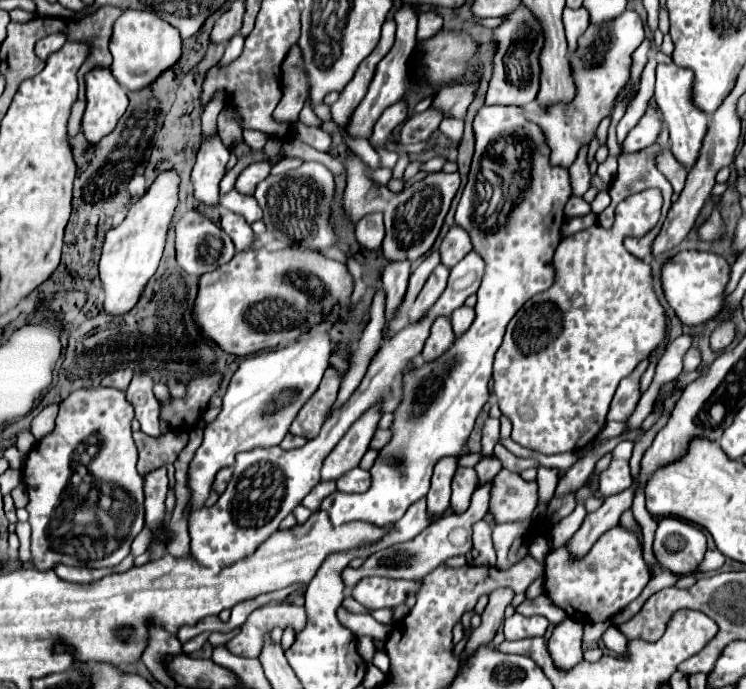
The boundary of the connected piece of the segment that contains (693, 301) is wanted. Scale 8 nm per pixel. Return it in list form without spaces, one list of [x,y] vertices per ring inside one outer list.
[[[680,251],[662,265],[662,291],[668,305],[674,309],[678,319],[686,325],[700,325],[722,313],[724,307],[724,285],[728,282],[730,263],[714,253]]]

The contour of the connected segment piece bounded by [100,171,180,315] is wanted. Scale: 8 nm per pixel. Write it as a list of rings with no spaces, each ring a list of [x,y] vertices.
[[[174,171],[160,173],[144,197],[130,207],[124,223],[106,233],[100,257],[100,281],[106,295],[104,311],[108,315],[124,315],[130,311],[138,303],[150,277],[156,273],[166,241],[166,229],[178,205],[178,183]]]

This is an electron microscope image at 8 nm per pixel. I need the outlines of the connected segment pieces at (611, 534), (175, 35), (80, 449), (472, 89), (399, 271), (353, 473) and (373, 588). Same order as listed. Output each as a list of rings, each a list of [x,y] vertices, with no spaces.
[[[618,525],[602,533],[594,547],[578,559],[568,551],[566,543],[558,549],[550,549],[544,561],[544,579],[544,593],[554,605],[562,607],[570,619],[580,623],[598,623],[608,621],[634,601],[650,581],[650,573],[642,559],[638,535]]]
[[[122,11],[122,15],[114,23],[114,33],[110,39],[112,65],[110,71],[118,79],[122,87],[128,91],[136,91],[148,87],[164,69],[172,67],[182,55],[182,39],[178,29],[160,19],[150,11]]]
[[[78,389],[60,403],[54,431],[26,455],[22,481],[28,493],[28,523],[32,525],[32,563],[38,571],[50,571],[56,565],[114,567],[130,553],[130,543],[144,527],[144,479],[136,471],[138,451],[130,431],[132,419],[134,409],[124,391]]]
[[[478,71],[478,79],[474,79],[472,85],[468,83],[454,83],[450,87],[444,87],[436,93],[434,97],[434,107],[438,107],[440,111],[446,113],[446,117],[456,117],[456,119],[464,119],[466,117],[466,109],[472,103],[476,91],[478,91],[478,83],[482,79],[482,73]]]
[[[388,263],[382,273],[382,283],[386,289],[386,317],[390,319],[394,315],[394,309],[404,299],[408,277],[412,271],[412,263]]]
[[[356,467],[356,469],[350,469],[348,473],[344,473],[336,483],[338,483],[338,491],[364,493],[370,489],[370,473]]]
[[[366,577],[352,589],[352,597],[366,609],[374,611],[374,609],[396,607],[404,603],[406,595],[416,595],[418,587],[420,587],[418,581]]]

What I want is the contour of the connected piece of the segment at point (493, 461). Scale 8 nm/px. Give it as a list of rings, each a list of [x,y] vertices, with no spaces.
[[[494,456],[481,460],[475,466],[479,485],[483,485],[490,481],[501,469],[502,465],[500,461]]]

